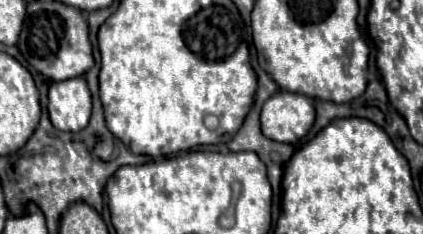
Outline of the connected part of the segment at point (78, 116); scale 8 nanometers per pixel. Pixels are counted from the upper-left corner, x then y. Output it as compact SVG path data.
M83 77L51 83L49 117L61 131L81 131L91 117L91 93Z

